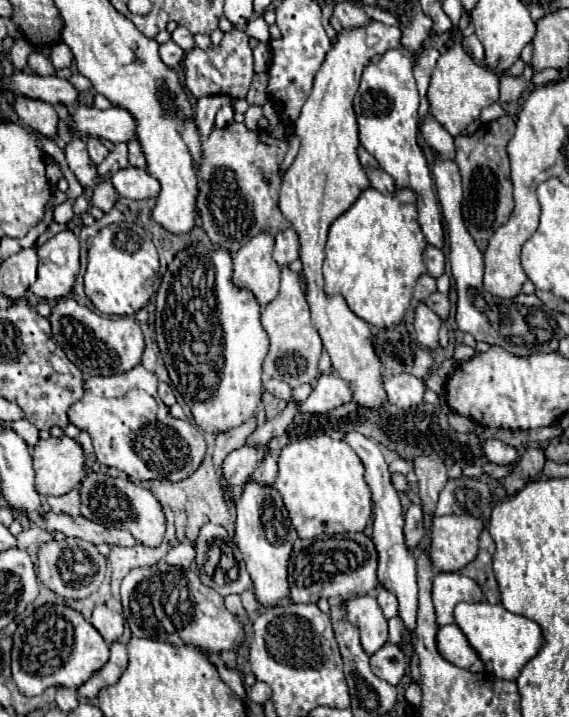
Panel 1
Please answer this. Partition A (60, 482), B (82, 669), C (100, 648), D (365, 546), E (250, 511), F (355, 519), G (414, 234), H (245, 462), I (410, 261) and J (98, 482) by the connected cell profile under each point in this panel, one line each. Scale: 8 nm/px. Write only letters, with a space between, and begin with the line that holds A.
A
B C
D
E
F
G I
H
J

